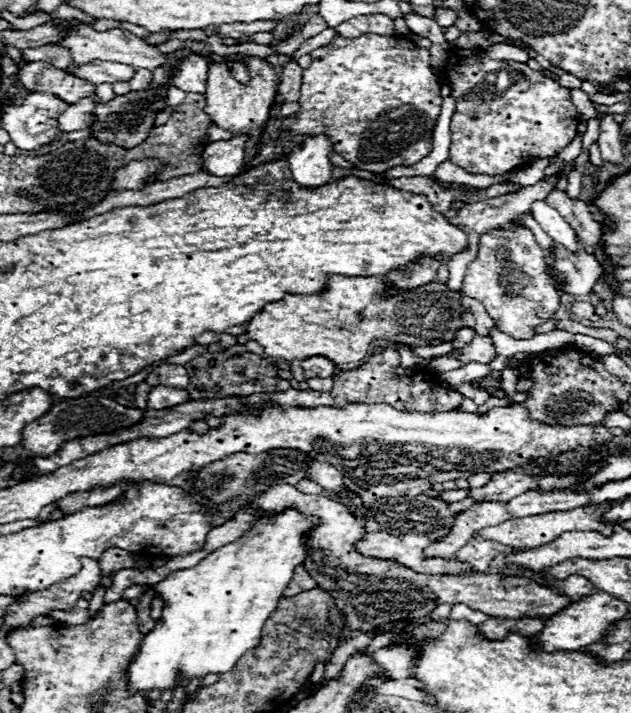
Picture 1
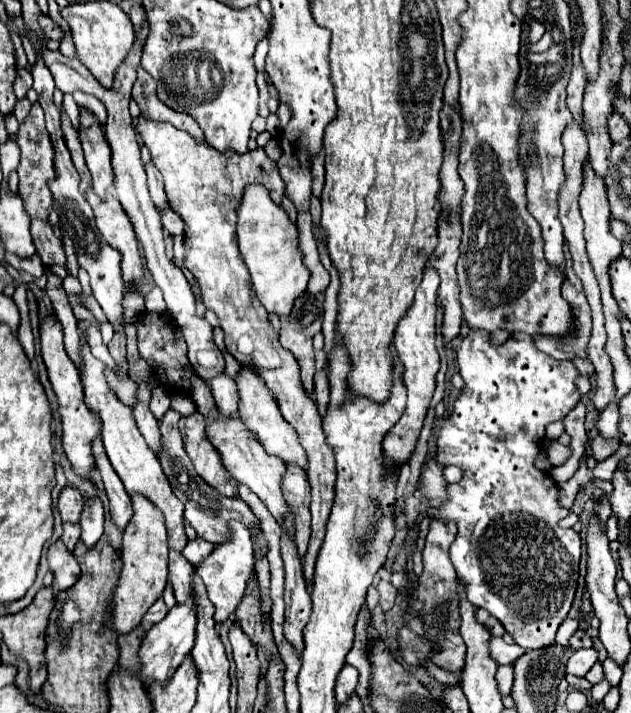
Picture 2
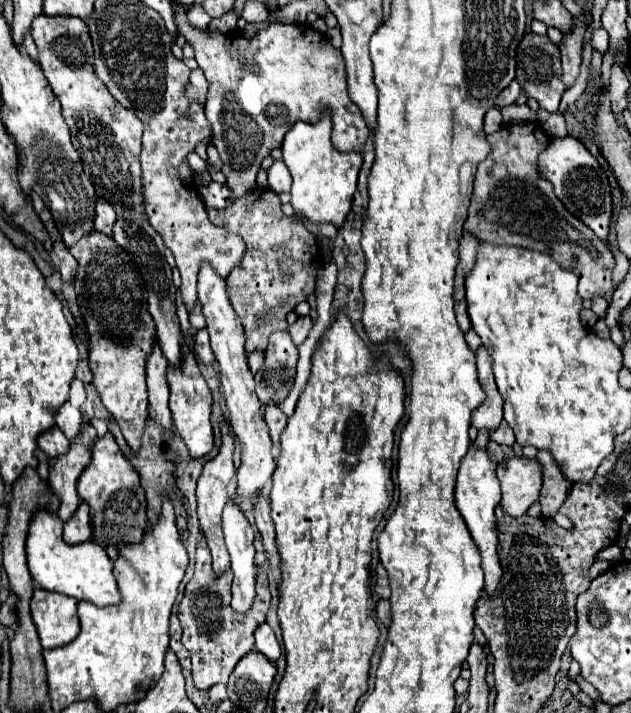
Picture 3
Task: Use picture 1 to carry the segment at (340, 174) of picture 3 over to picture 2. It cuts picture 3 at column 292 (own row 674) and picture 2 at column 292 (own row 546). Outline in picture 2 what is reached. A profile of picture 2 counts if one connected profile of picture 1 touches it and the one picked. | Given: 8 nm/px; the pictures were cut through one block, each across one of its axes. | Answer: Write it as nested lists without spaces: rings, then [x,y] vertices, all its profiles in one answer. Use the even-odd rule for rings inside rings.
[[[248,184],[244,190],[242,206],[238,210],[238,244],[242,260],[246,262],[254,292],[268,314],[288,316],[294,300],[306,290],[310,270],[302,262],[302,250],[298,246],[298,226],[286,214],[286,210],[272,202],[266,186]]]

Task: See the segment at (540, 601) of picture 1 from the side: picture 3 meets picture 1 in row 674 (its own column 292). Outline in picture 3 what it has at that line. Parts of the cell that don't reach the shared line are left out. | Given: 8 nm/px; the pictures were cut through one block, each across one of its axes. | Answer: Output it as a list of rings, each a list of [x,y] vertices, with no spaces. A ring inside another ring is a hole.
[[[298,316],[298,320],[288,328],[296,346],[300,346],[306,340],[310,328],[312,328],[312,318],[310,316]]]

